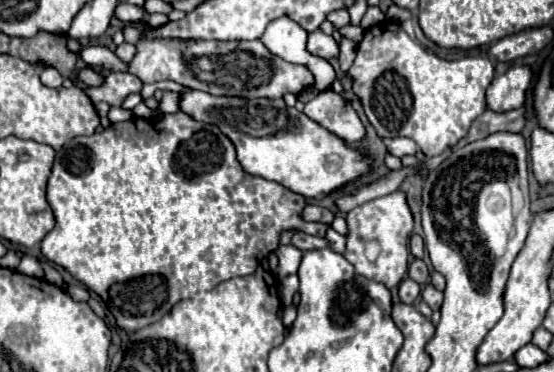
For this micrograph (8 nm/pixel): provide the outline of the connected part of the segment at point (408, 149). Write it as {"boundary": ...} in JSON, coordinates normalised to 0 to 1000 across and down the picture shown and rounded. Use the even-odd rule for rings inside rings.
{"boundary":[[[709,371],[699,382],[699,403],[709,414],[709,419],[738,419],[738,414],[749,414],[753,409],[753,387],[738,371]]]}

